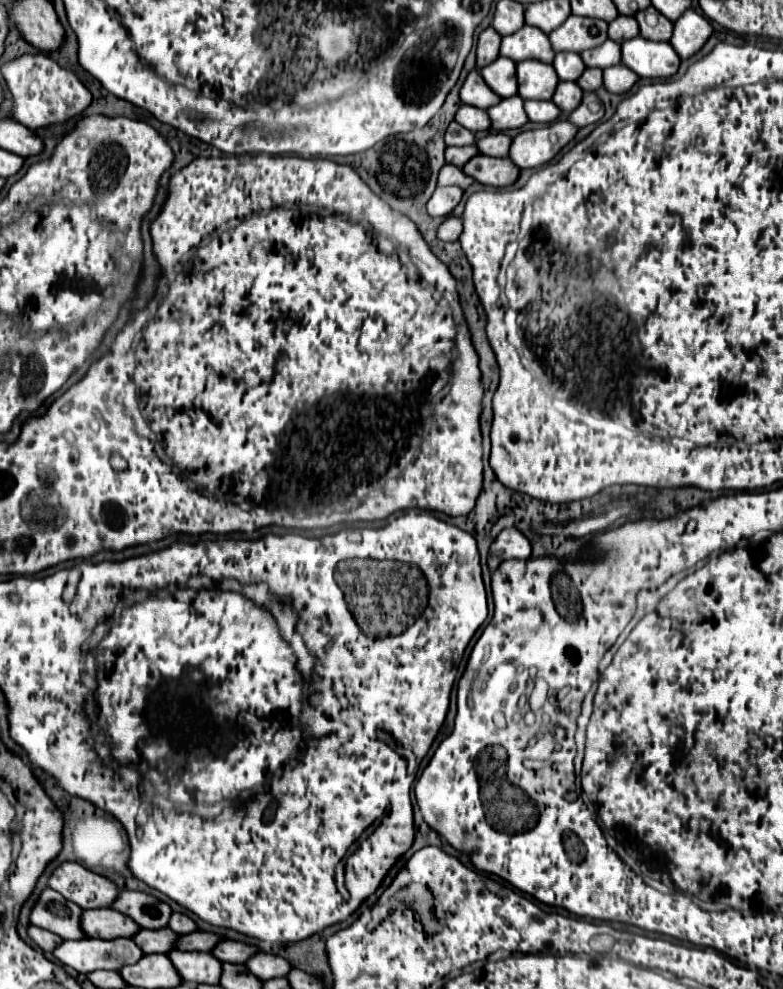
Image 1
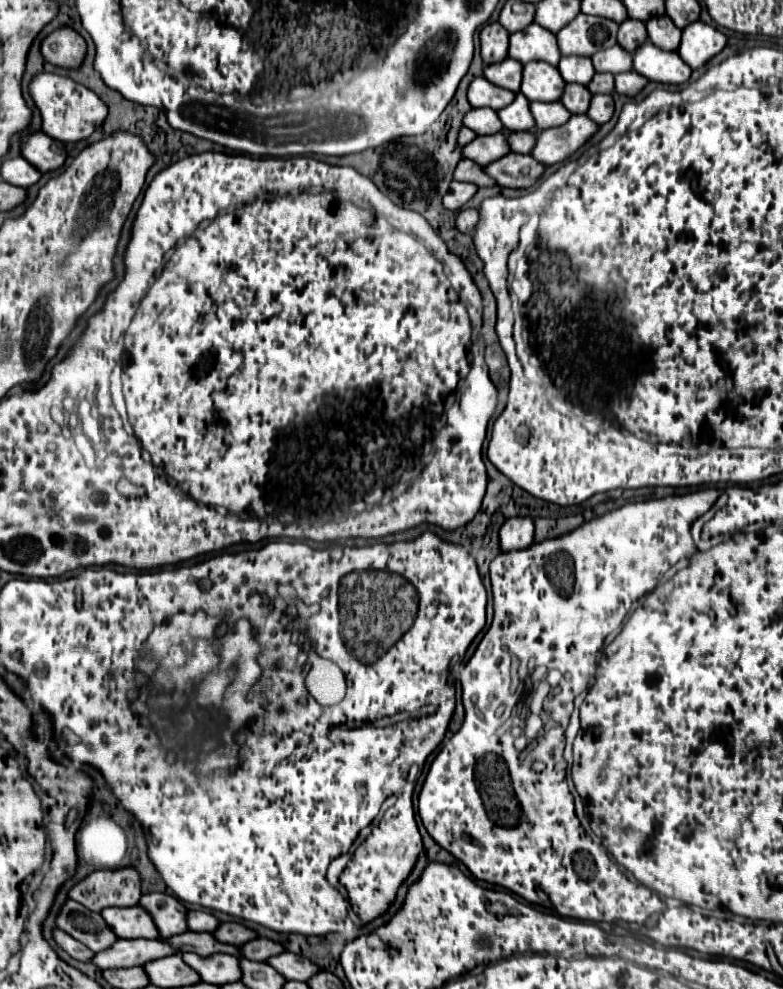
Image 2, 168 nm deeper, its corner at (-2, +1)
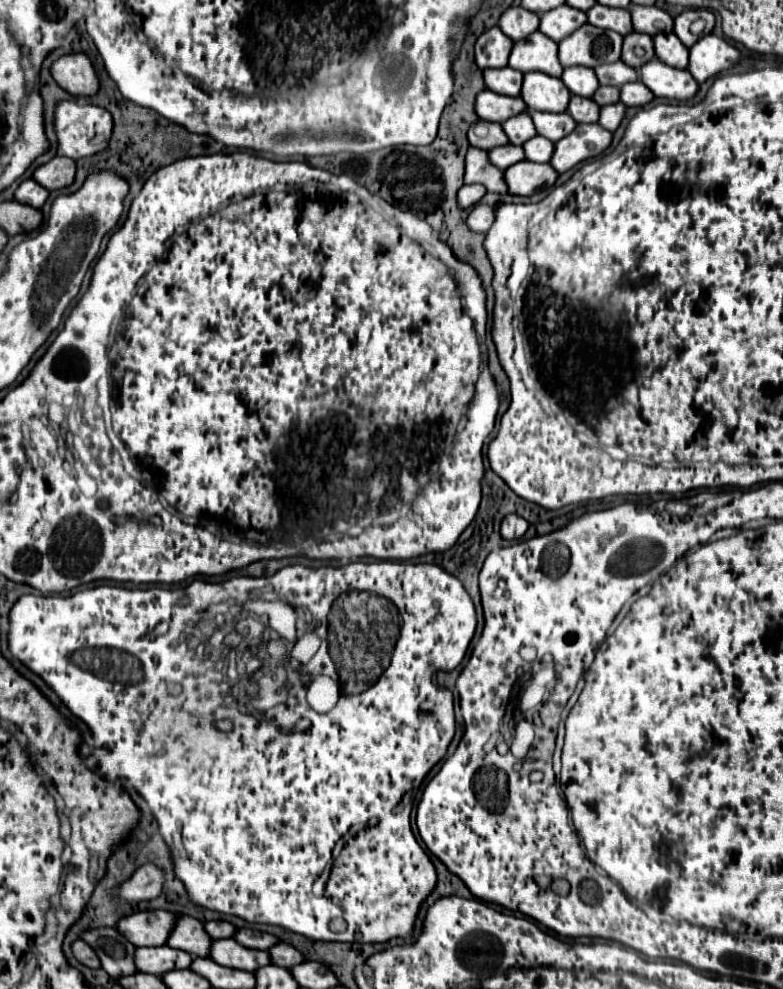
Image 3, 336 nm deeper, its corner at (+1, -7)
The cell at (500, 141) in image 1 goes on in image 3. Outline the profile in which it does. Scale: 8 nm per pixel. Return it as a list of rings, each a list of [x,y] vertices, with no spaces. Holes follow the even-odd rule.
[[[534,136],[524,144],[526,160],[530,162],[550,162],[550,156],[554,154],[554,142],[544,136]]]

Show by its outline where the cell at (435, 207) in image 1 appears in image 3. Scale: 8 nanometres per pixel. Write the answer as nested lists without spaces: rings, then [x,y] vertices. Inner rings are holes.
[[[468,184],[468,186],[462,186],[460,192],[458,192],[458,202],[462,208],[470,208],[474,204],[478,204],[482,200],[482,196],[486,194],[486,188],[482,188],[480,184]]]

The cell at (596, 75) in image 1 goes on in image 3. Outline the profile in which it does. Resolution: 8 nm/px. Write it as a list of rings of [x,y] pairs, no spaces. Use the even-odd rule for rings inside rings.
[[[600,86],[592,98],[594,102],[598,102],[600,106],[606,106],[606,104],[616,104],[620,102],[620,88],[614,88],[614,86]]]

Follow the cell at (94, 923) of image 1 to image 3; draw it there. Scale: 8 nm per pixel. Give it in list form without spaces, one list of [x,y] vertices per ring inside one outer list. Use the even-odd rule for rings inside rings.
[[[144,910],[130,914],[118,922],[118,930],[134,946],[162,946],[166,944],[178,914],[168,910]]]

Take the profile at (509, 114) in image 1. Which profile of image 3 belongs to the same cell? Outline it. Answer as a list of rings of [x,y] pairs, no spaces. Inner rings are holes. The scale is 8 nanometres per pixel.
[[[528,112],[518,114],[518,116],[510,118],[510,120],[506,120],[502,124],[502,128],[508,134],[510,144],[516,144],[516,146],[522,146],[526,140],[536,136],[536,126],[534,126],[534,122],[532,122]]]

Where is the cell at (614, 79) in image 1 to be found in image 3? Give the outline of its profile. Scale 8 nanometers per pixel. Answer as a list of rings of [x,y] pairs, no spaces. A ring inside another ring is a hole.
[[[638,80],[638,82],[628,82],[620,88],[620,100],[626,106],[646,106],[650,104],[654,94]]]

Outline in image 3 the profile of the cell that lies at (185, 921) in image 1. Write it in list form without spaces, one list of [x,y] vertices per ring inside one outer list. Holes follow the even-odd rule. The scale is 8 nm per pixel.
[[[212,920],[212,922],[206,922],[206,932],[208,932],[214,940],[220,940],[220,938],[232,938],[234,932],[236,932],[236,926],[230,924],[230,922]]]

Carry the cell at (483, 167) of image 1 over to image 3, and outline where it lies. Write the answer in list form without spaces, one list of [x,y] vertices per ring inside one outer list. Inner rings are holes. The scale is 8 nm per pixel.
[[[522,160],[514,166],[510,166],[504,172],[504,176],[506,176],[506,184],[508,184],[510,194],[532,196],[538,188],[542,188],[546,184],[554,186],[558,172],[550,164],[536,164],[536,162]]]

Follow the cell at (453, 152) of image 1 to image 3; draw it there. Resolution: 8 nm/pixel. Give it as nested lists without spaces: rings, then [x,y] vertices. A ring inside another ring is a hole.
[[[506,144],[506,146],[498,146],[498,148],[492,148],[488,152],[490,156],[490,162],[500,168],[500,170],[506,170],[510,168],[514,162],[522,162],[526,156],[522,152],[522,146],[514,146],[514,144]]]

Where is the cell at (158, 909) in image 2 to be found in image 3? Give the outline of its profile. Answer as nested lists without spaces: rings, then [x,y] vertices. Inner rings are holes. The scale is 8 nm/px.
[[[180,916],[168,938],[170,948],[184,950],[196,958],[208,958],[210,944],[212,944],[212,938],[204,930],[204,922],[192,916]]]

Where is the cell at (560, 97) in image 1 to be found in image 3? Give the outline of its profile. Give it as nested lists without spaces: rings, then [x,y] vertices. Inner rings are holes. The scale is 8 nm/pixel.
[[[572,96],[568,112],[576,122],[598,122],[598,112],[600,106],[594,104],[592,98],[582,98],[582,96]]]

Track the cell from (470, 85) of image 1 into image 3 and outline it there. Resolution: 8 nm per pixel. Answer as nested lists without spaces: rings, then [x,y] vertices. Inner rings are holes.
[[[484,90],[476,98],[476,114],[482,120],[488,122],[506,122],[510,116],[518,116],[526,112],[526,104],[522,104],[522,98],[512,98],[512,96],[502,96],[490,90]]]

